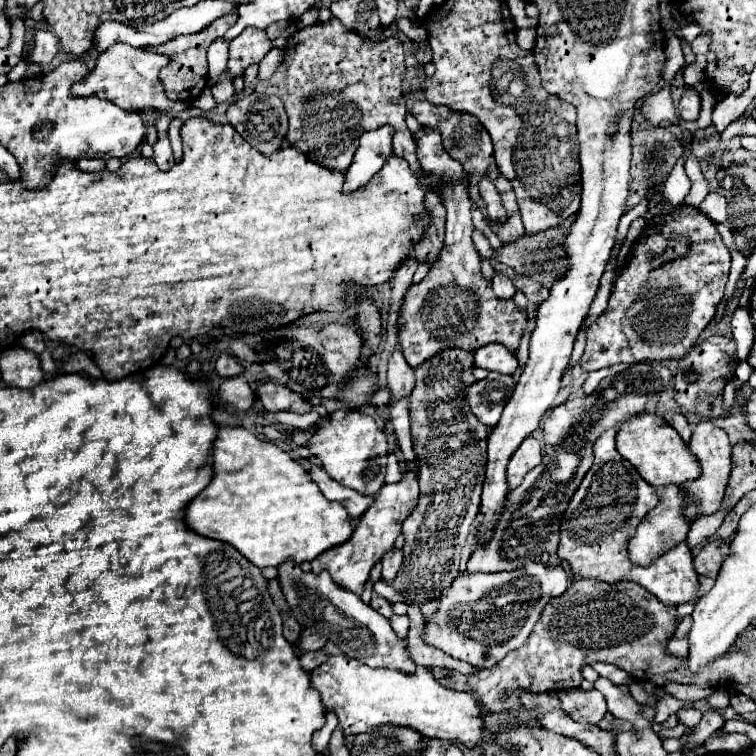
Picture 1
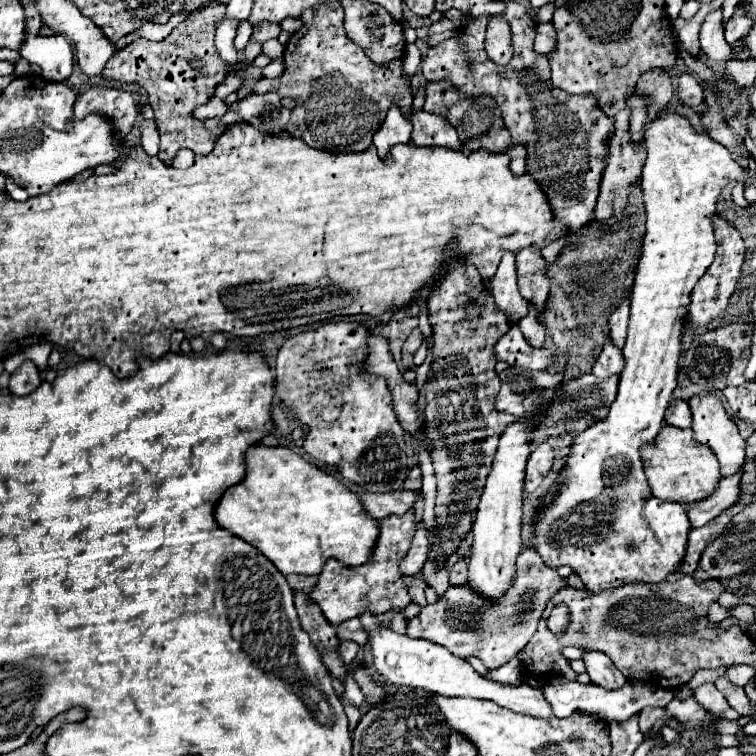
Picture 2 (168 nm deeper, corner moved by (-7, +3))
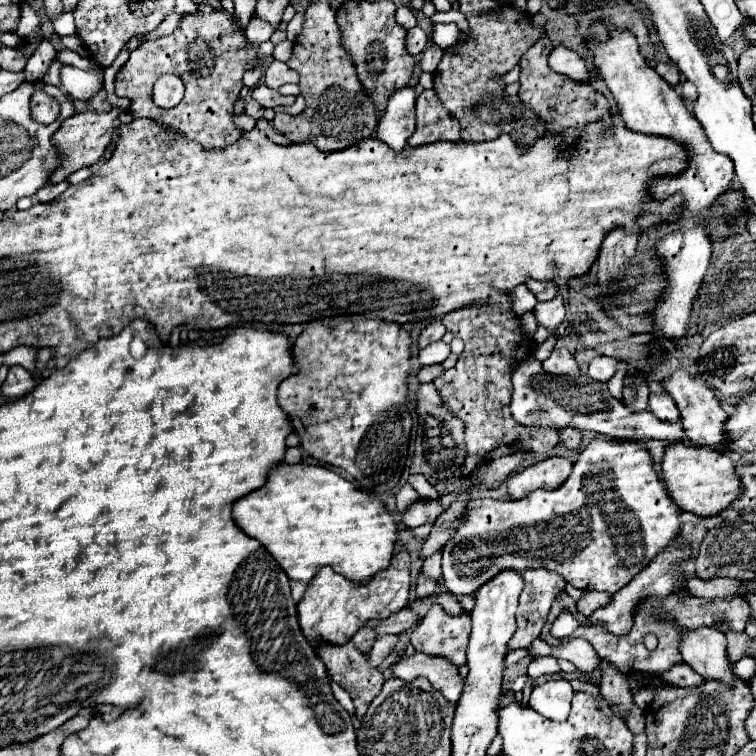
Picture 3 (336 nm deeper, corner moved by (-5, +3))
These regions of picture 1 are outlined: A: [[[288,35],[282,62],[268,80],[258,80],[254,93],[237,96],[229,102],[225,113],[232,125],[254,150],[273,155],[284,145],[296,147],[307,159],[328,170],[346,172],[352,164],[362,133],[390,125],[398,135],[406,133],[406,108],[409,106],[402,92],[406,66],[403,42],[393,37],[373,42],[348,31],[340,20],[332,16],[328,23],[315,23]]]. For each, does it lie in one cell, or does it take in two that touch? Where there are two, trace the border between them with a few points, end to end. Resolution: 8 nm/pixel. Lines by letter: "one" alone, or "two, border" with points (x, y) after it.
A: two, border (255, 92), (276, 95), (281, 100), (287, 117), (286, 144)

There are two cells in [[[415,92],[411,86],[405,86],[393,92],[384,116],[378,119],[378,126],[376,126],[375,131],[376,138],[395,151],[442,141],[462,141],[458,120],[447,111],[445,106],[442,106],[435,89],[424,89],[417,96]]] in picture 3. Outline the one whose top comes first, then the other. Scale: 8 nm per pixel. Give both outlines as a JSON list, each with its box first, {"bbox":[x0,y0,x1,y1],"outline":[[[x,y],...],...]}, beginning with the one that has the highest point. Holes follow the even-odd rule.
[{"bbox":[375,86,416,151],"outline":[[[405,86],[393,92],[386,112],[378,119],[375,136],[395,151],[408,147],[409,138],[416,127],[416,94],[414,88]]]},{"bbox":[408,89,462,147],"outline":[[[424,89],[416,96],[416,127],[408,147],[436,142],[462,141],[458,120],[442,106],[435,89]]]}]

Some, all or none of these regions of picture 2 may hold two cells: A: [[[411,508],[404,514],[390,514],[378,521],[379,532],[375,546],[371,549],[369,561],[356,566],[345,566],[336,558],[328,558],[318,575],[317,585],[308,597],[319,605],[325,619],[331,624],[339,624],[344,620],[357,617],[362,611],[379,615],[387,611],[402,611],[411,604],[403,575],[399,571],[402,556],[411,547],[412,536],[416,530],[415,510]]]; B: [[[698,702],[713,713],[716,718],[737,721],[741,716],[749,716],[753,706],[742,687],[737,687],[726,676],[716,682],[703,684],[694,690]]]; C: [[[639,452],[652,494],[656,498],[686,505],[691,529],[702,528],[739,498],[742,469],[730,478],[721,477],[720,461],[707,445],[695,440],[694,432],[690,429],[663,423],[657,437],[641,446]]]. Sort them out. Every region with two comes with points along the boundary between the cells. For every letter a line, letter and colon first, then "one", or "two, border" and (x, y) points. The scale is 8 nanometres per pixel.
A: one
B: two, border (714, 683), (714, 686), (722, 694), (726, 702), (740, 716)
C: two, border (721, 477), (715, 485), (715, 489), (708, 495), (702, 499), (689, 501), (685, 504)

